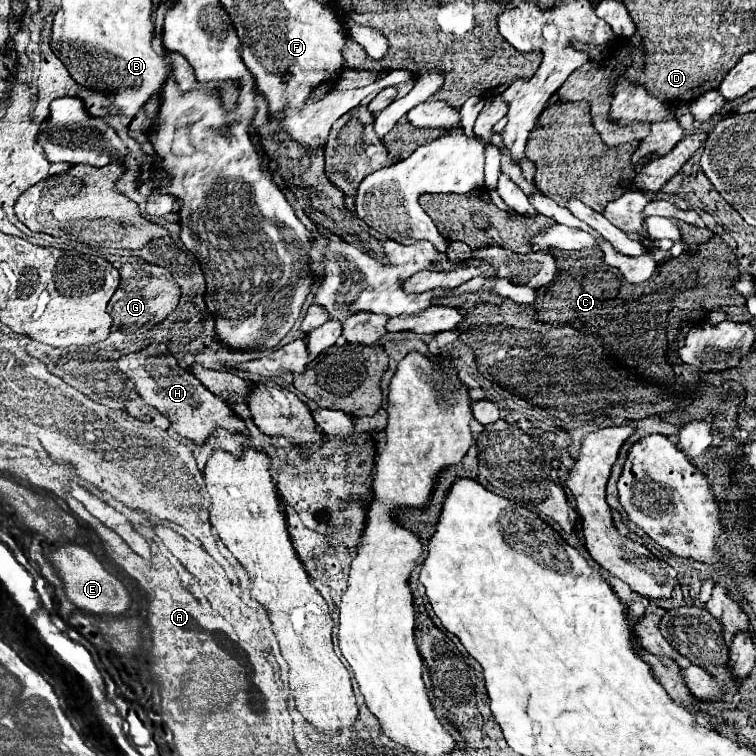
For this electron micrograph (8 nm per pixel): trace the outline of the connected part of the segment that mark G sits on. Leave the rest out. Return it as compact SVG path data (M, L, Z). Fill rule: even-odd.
M134 262L124 264L118 272L120 272L120 286L114 298L108 302L108 312L114 320L114 328L124 332L150 330L178 306L180 288L166 268L148 262Z

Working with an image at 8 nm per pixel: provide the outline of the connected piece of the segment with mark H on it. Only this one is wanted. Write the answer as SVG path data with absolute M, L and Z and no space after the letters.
M154 344L144 348L142 352L122 356L116 364L136 384L136 390L144 398L144 402L166 416L172 422L172 428L192 444L202 446L216 428L224 428L230 434L248 434L246 424L232 412L232 408L224 400L204 388L202 382L198 382L198 378L192 376L186 368L178 366L166 344Z

